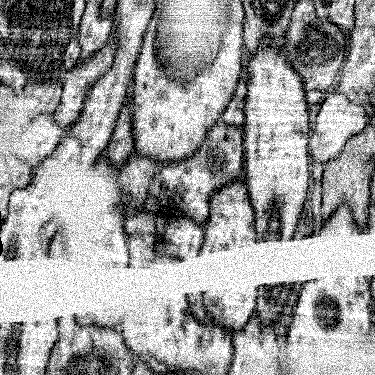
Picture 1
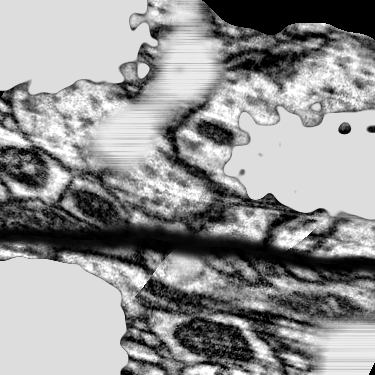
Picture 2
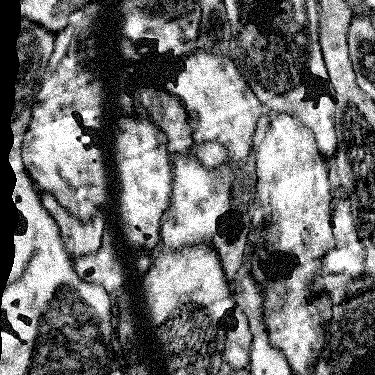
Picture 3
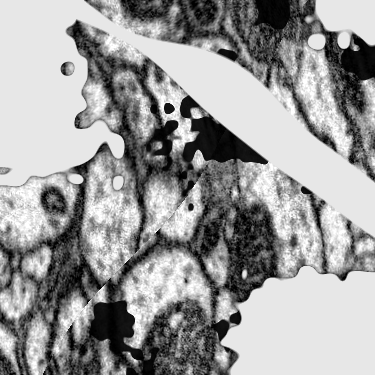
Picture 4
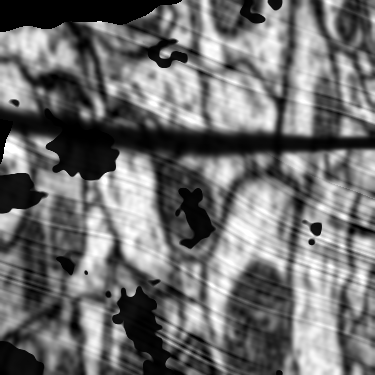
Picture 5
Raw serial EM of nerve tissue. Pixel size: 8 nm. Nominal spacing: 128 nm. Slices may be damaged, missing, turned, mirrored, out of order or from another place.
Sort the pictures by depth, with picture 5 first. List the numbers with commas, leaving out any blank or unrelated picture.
5, 1, 3, 4, 2

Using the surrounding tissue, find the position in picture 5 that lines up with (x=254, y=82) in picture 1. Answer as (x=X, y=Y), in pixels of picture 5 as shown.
(x=175, y=289)

